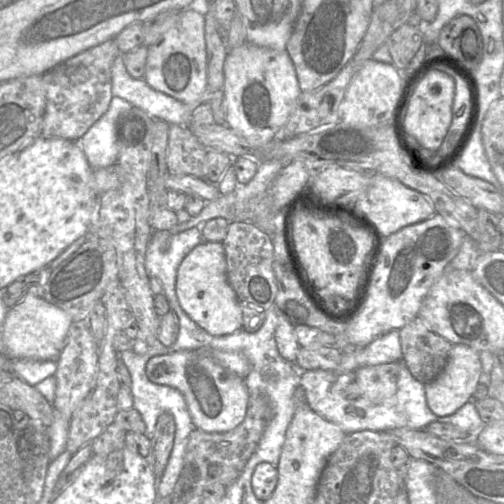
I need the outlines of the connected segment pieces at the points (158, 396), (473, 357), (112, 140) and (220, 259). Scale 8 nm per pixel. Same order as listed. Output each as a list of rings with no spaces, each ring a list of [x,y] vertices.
[[[156,345],[150,347],[144,354],[136,354],[133,349],[125,350],[119,353],[120,359],[123,361],[131,376],[132,383],[130,390],[133,398],[133,407],[140,413],[145,423],[146,431],[144,434],[149,438],[153,436],[158,417],[162,413],[168,412],[174,417],[176,427],[174,445],[157,487],[160,498],[165,498],[172,492],[183,466],[184,454],[190,434],[196,428],[192,422],[183,395],[175,388],[151,382],[146,375],[147,361],[154,356],[168,353],[168,350],[171,352],[170,347]]]
[[[453,344],[442,372],[434,380],[425,383],[427,405],[437,416],[451,415],[472,400],[472,395],[482,380],[479,352],[465,344]]]
[[[113,97],[108,110],[76,141],[92,168],[104,168],[116,163],[119,156],[116,122],[132,104],[121,97]]]
[[[202,242],[185,256],[177,270],[176,294],[188,316],[212,335],[231,334],[243,327],[242,308],[227,278],[222,242]]]

